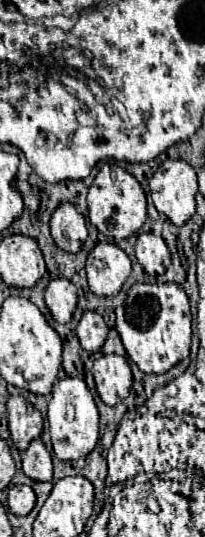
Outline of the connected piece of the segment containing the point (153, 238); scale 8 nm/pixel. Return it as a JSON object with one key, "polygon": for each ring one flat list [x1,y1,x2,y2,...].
{"polygon":[[140,234,136,242,136,258,148,276,162,276,170,266,170,252,162,236]]}

